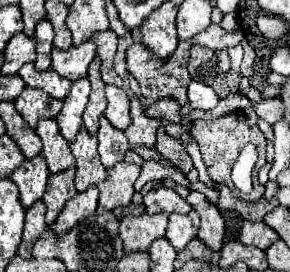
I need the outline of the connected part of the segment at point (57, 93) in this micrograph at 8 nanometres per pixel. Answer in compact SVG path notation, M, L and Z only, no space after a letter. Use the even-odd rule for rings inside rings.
M24 64L18 72L22 76L22 80L26 82L26 86L30 88L42 88L44 92L48 92L52 98L58 98L58 100L64 100L64 96L68 94L70 90L70 84L66 78L62 78L56 70L44 70L44 72L38 72L34 68L34 64Z

